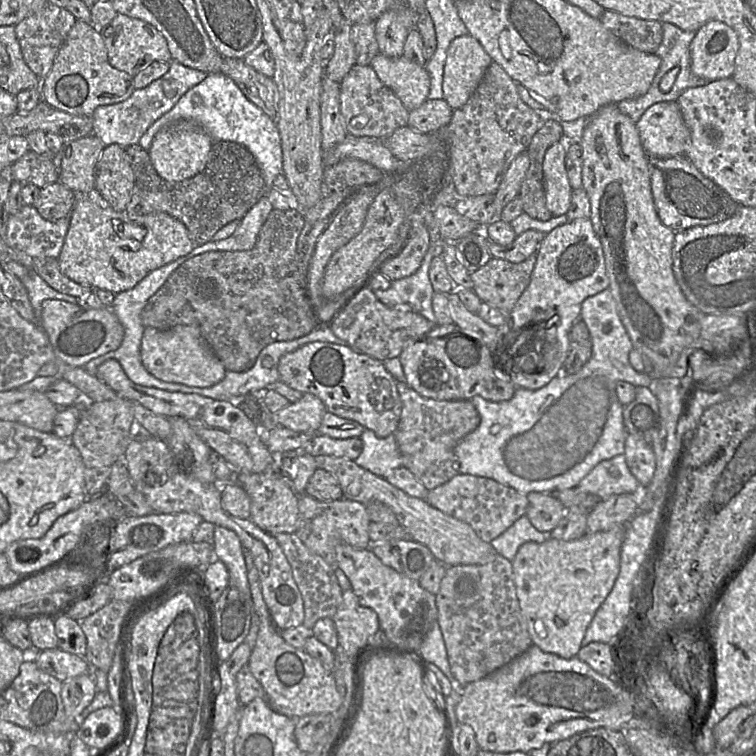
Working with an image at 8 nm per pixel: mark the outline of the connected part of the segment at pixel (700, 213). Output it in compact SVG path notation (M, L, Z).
M648 156L651 190L661 222L674 231L706 226L732 217L739 203L705 177L685 156L659 158Z

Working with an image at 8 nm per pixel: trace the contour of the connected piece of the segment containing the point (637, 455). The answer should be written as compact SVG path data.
M628 434L623 455L631 473L642 487L647 487L656 469L656 458L651 445L639 435Z

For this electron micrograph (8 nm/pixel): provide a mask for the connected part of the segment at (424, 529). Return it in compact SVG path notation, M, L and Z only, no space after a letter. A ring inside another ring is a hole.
M319 455L315 457L315 462L317 469L328 471L336 477L342 489L343 498L362 504L379 501L391 508L399 524L409 532L412 540L426 546L435 559L444 565L486 564L498 555L492 544L483 541L466 522L443 513L426 500L408 495L390 484L384 477L377 476L358 466L355 461L342 457Z

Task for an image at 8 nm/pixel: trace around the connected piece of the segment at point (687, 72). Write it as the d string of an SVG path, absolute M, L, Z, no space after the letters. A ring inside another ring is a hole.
M666 22L662 23L662 29L662 42L655 52L661 58L661 65L649 89L637 98L626 99L616 104L620 112L630 117L634 122L637 122L651 105L659 102L677 101L686 89L708 83L706 79L696 76L691 70L690 44L696 32L685 31Z

